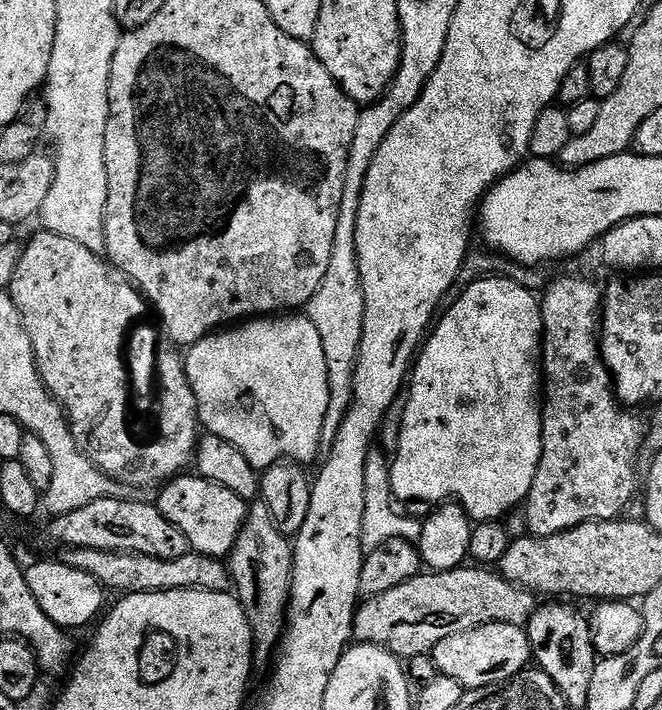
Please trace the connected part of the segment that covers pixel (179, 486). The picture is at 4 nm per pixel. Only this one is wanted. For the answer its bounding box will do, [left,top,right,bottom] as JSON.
[154,474,249,558]

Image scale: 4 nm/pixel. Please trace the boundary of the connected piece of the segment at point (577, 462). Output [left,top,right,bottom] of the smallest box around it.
[522,274,646,536]

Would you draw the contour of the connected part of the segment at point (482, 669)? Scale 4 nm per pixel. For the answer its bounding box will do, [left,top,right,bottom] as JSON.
[430,623,533,691]

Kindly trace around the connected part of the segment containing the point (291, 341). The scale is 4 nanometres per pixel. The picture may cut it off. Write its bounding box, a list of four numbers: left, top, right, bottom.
[184,314,330,470]

